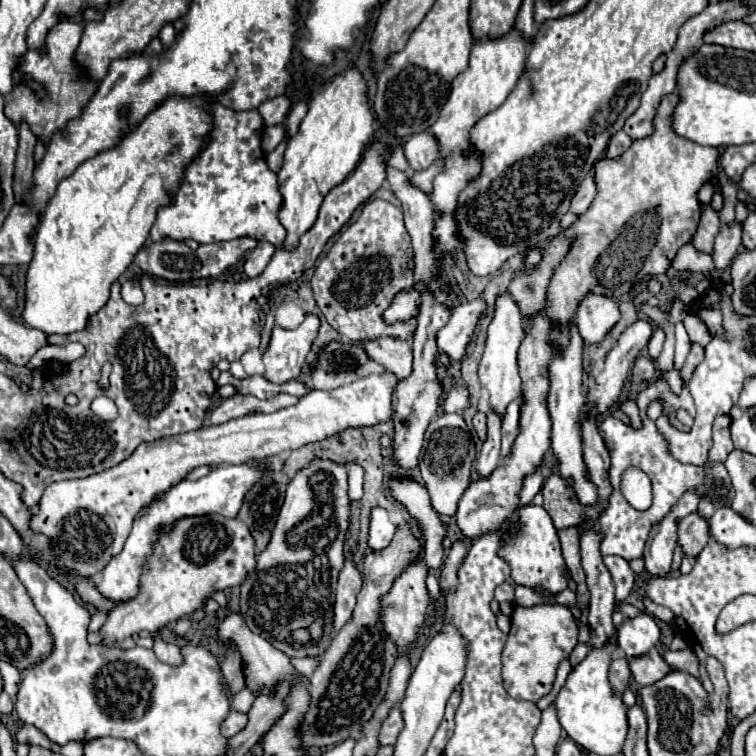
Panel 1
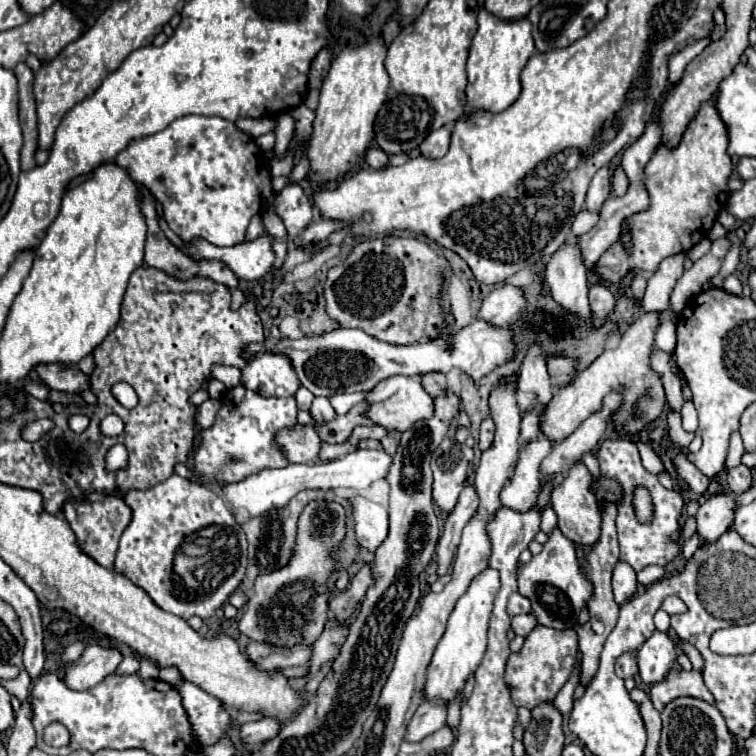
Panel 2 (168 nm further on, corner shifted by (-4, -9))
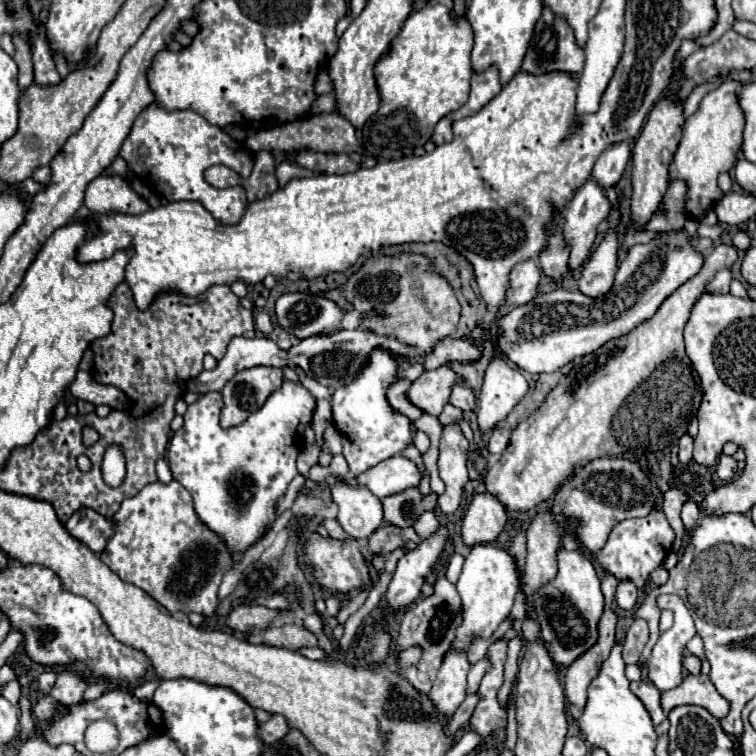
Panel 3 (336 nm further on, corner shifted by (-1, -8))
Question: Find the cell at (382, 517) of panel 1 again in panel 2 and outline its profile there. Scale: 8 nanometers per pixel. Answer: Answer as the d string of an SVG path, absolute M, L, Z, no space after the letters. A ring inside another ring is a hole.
M355 496L351 502L353 502L357 542L369 552L375 552L383 544L383 538L387 538L389 512L385 506L375 504L361 496Z

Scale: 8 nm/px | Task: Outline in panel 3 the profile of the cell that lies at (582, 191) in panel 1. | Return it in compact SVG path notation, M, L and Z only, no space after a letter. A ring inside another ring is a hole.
M620 141L616 145L610 145L594 163L592 177L606 189L610 185L616 185L626 169L626 163L630 159L630 145L628 141Z

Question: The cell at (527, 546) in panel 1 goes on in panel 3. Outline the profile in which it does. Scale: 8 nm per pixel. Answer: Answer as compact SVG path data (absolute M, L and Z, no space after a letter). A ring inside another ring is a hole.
M558 551L558 575L536 595L536 617L542 625L542 639L550 645L556 665L568 667L598 641L598 621L604 613L604 595L592 563L576 551Z

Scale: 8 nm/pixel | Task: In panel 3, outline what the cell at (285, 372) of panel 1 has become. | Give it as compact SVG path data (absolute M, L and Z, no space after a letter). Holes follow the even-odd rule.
M252 367L252 369L244 369L244 371L238 371L228 383L226 387L222 387L222 411L220 411L220 425L224 429L230 429L230 427L236 427L240 423L246 421L248 415L252 415L256 409L260 409L264 405L264 401L268 399L268 395L272 391L276 391L280 385L282 385L284 377L282 377L282 371L278 367Z

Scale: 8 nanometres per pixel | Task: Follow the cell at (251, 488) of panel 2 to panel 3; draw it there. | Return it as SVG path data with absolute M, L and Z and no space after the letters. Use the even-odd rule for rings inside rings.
M396 455L392 459L378 463L376 467L368 469L366 473L348 479L348 481L352 485L364 485L376 497L384 499L388 495L402 493L404 489L418 487L420 479L422 479L422 471L416 467L416 463L412 463L406 457Z

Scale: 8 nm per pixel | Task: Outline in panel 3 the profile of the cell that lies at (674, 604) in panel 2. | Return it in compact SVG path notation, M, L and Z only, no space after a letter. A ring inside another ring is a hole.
M674 594L660 595L657 598L657 605L661 610L670 610L674 615L674 625L660 635L658 643L654 645L652 649L652 655L646 663L646 669L648 669L648 679L660 689L660 691L670 691L674 687L680 685L680 681L684 679L684 667L682 667L682 657L684 657L684 649L686 649L686 643L696 635L696 629L694 629L694 621L692 621L692 615L690 611L686 609L686 605L683 599Z

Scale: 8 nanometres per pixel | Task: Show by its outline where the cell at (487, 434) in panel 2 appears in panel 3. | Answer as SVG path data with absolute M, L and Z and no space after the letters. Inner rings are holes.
M496 427L496 429L492 431L486 447L488 447L488 451L490 451L492 455L498 455L498 453L502 453L502 451L508 447L508 443L510 443L510 431Z

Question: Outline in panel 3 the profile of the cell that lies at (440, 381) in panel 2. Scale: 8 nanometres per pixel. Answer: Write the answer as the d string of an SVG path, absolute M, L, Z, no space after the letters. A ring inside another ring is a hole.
M458 385L458 387L452 389L450 403L456 405L456 407L460 407L462 411L476 411L476 405L478 405L476 401L478 401L478 397L476 397L476 393L472 389L462 387L462 385Z

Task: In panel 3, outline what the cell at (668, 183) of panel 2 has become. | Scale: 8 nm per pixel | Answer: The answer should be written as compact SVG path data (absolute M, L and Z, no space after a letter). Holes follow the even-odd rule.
M724 81L718 89L704 95L698 111L684 123L682 139L670 165L670 177L684 179L688 183L690 189L686 199L686 213L694 219L702 219L704 213L724 197L724 193L716 185L716 177L722 171L730 171L734 167L736 155L742 145L744 111L738 103L738 89L742 85L744 81Z

